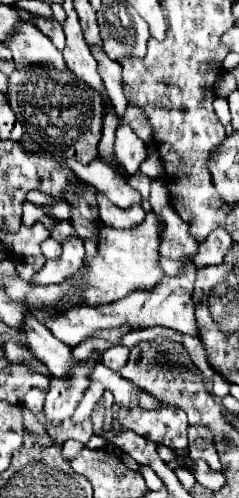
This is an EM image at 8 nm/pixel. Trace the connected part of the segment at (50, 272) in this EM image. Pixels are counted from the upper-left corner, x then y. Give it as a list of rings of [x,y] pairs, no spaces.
[[[69,236],[61,242],[61,246],[63,246],[63,252],[61,252],[59,260],[45,262],[45,266],[33,278],[35,284],[43,284],[43,286],[61,284],[81,270],[83,258],[85,258],[83,240],[77,236]]]

